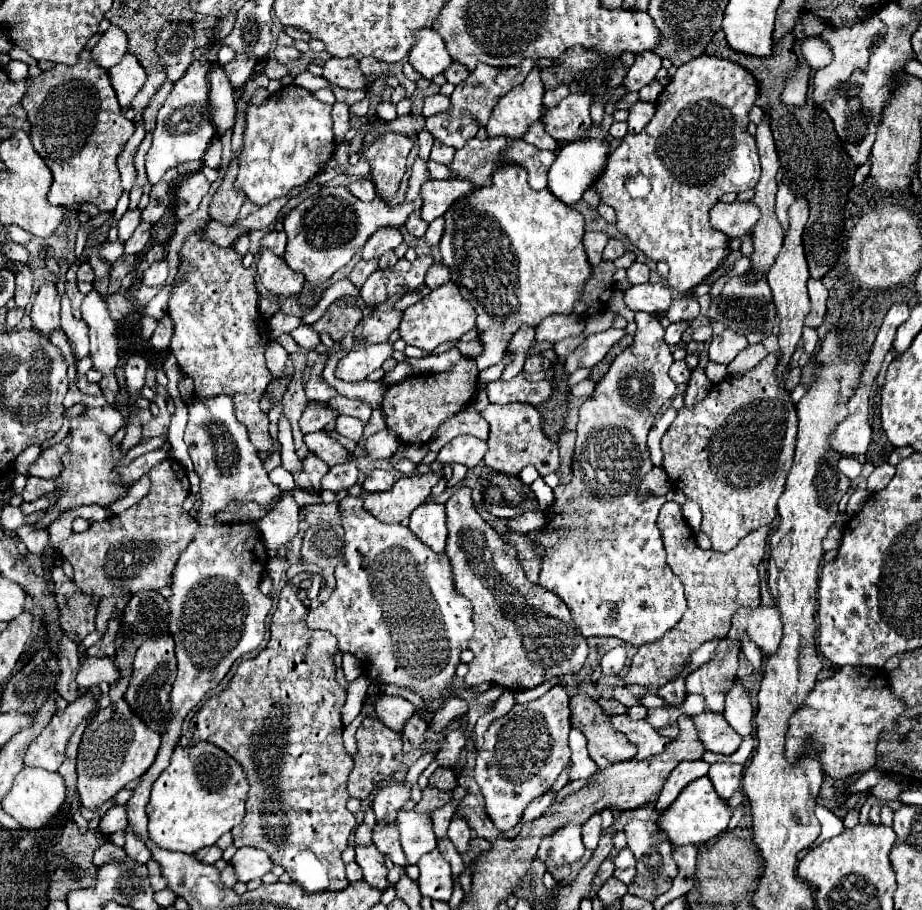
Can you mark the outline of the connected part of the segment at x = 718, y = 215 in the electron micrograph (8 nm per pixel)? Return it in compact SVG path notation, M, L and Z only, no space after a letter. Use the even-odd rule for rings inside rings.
M717 202L709 210L709 220L715 230L721 230L729 238L739 238L747 234L751 226L759 220L759 210L751 206L751 202L743 202L743 204Z

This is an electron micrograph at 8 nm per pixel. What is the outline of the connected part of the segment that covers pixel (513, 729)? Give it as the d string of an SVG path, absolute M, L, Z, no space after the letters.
M553 686L545 696L533 702L515 704L487 728L483 748L477 752L473 778L481 788L485 810L497 830L505 832L515 828L529 802L549 792L559 774L567 768L571 758L567 744L571 730L569 714L569 696L565 688Z

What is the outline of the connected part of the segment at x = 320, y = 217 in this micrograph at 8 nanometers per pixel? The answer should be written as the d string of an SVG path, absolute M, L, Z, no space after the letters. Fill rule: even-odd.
M417 156L412 167L409 186L403 204L389 206L387 202L375 198L373 202L363 202L355 198L345 186L323 186L317 194L303 200L295 210L291 210L285 218L285 234L287 234L287 248L285 248L285 262L295 272L303 272L307 282L317 288L321 286L333 272L343 268L357 250L371 238L375 230L381 226L401 226L405 224L409 214L421 206L419 190L423 182L431 178L427 174L425 162Z

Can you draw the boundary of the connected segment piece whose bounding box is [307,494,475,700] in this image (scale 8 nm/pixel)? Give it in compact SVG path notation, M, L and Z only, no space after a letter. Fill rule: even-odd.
M345 494L339 500L339 514L345 530L345 554L335 568L337 586L329 600L309 610L307 628L329 630L339 640L339 650L361 660L363 674L373 684L395 684L419 694L423 700L447 698L459 656L473 638L473 606L455 590L449 556L433 552L407 526L383 524L363 508L361 496Z

